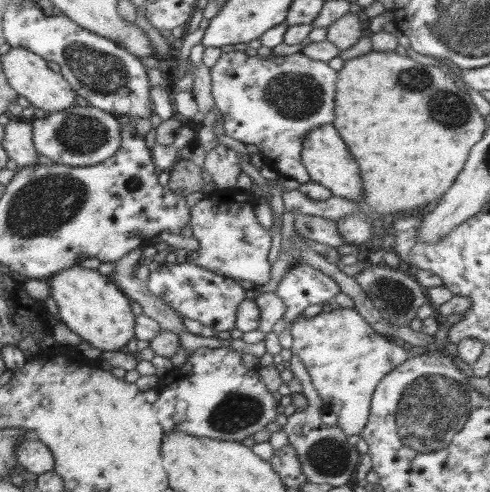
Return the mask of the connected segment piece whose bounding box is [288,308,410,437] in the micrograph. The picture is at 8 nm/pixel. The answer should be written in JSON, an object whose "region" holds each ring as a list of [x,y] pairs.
{"region":[[[353,308],[322,311],[319,318],[300,315],[288,323],[288,327],[294,339],[292,353],[298,356],[306,367],[314,388],[323,400],[323,412],[335,412],[339,416],[337,427],[341,428],[348,437],[359,435],[367,423],[375,388],[386,374],[410,358],[408,352],[392,341],[388,341],[386,335],[376,332]]]}

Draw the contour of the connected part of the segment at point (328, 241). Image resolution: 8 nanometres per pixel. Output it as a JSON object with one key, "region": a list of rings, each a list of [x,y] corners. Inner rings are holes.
{"region":[[[296,214],[294,217],[294,229],[306,237],[306,239],[320,242],[321,244],[337,248],[346,243],[346,239],[340,235],[334,221],[318,216],[306,216]]]}

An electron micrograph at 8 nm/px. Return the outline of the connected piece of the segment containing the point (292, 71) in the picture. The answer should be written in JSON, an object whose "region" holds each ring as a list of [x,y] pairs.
{"region":[[[244,51],[221,53],[218,62],[209,68],[212,79],[212,96],[223,116],[225,135],[240,140],[245,145],[257,146],[264,166],[269,166],[280,176],[293,178],[301,184],[311,180],[301,161],[302,141],[315,126],[330,124],[335,119],[335,94],[337,71],[327,62],[314,60],[301,52],[288,56],[249,56]]]}

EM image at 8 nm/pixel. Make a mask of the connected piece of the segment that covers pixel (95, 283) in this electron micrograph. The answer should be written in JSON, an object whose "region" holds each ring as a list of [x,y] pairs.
{"region":[[[77,264],[60,271],[47,282],[58,306],[60,320],[82,341],[102,351],[118,351],[135,338],[132,301],[111,281],[111,276],[102,276],[98,270],[88,270]]]}

